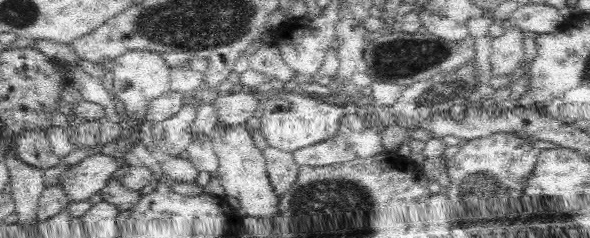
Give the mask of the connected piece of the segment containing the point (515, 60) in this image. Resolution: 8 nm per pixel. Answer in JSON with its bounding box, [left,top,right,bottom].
[490,22,524,77]

